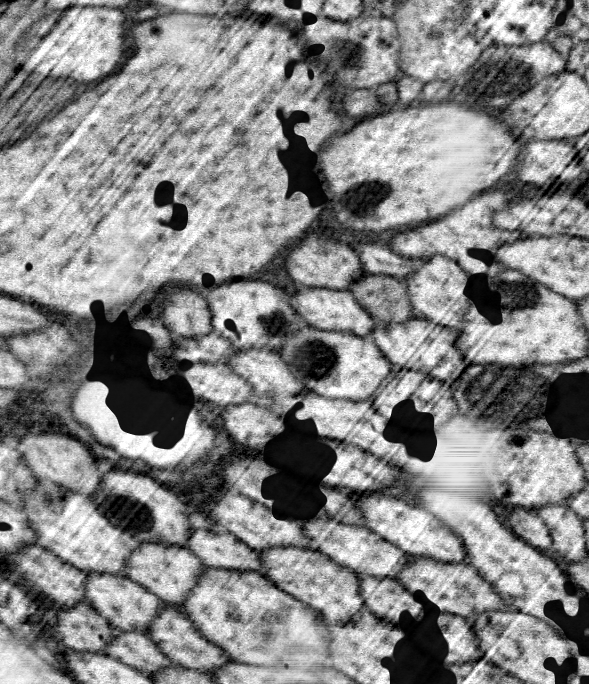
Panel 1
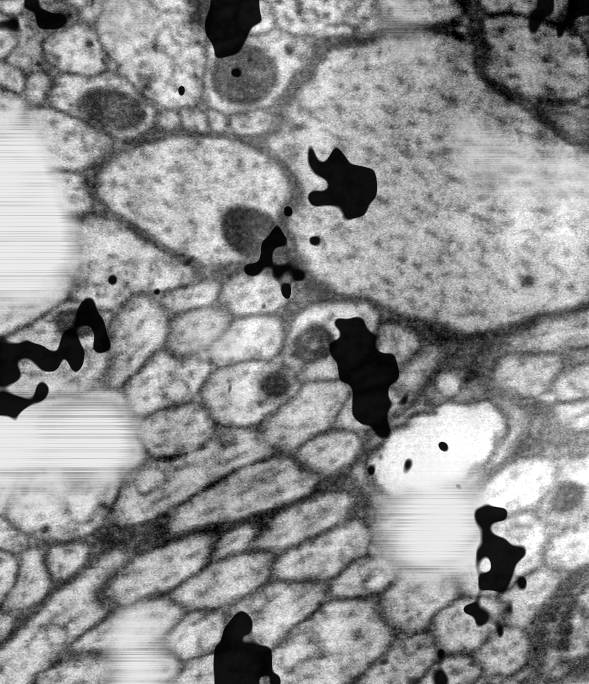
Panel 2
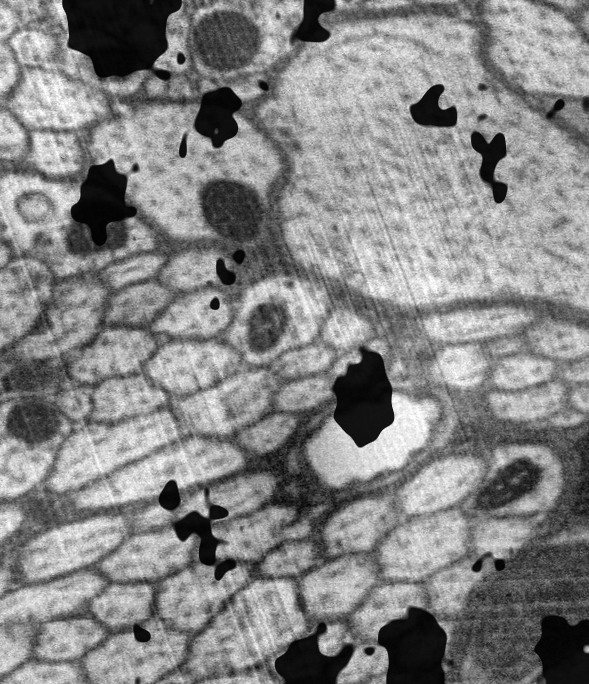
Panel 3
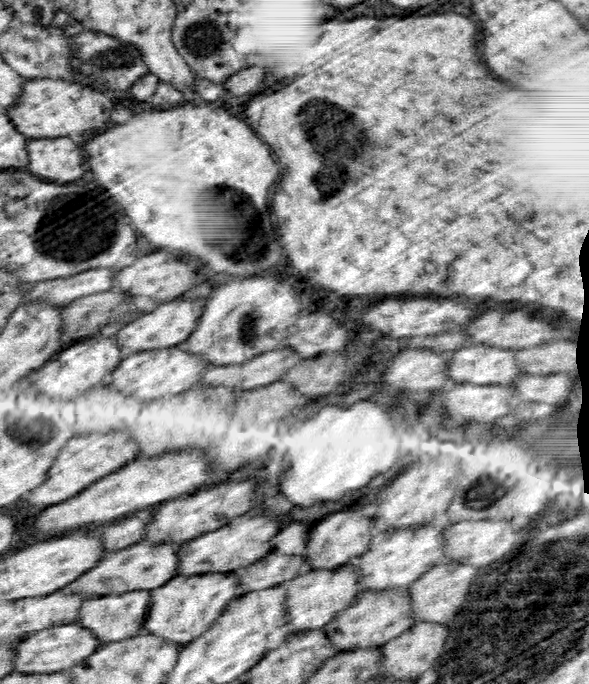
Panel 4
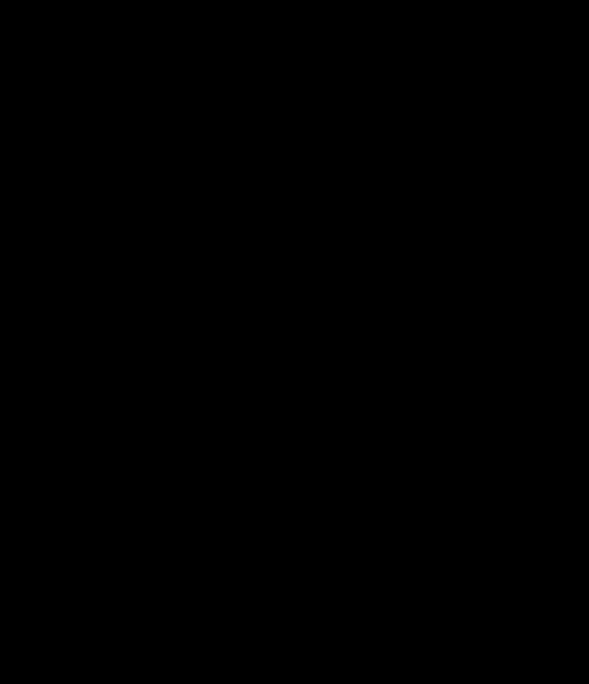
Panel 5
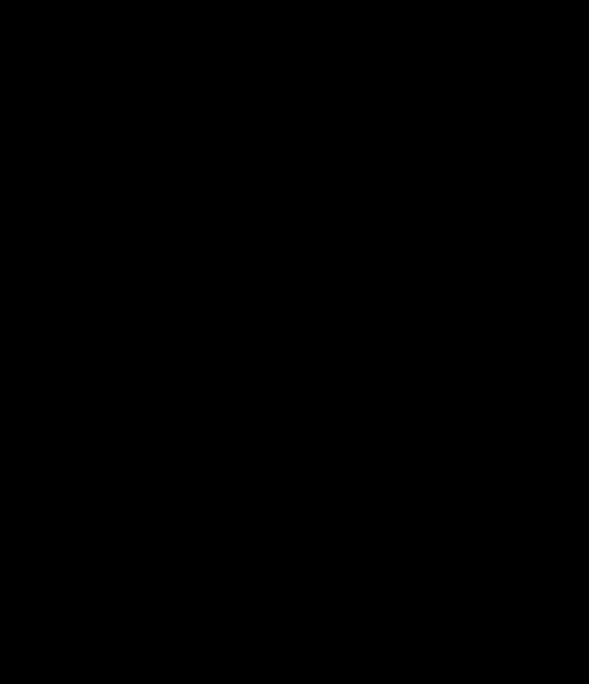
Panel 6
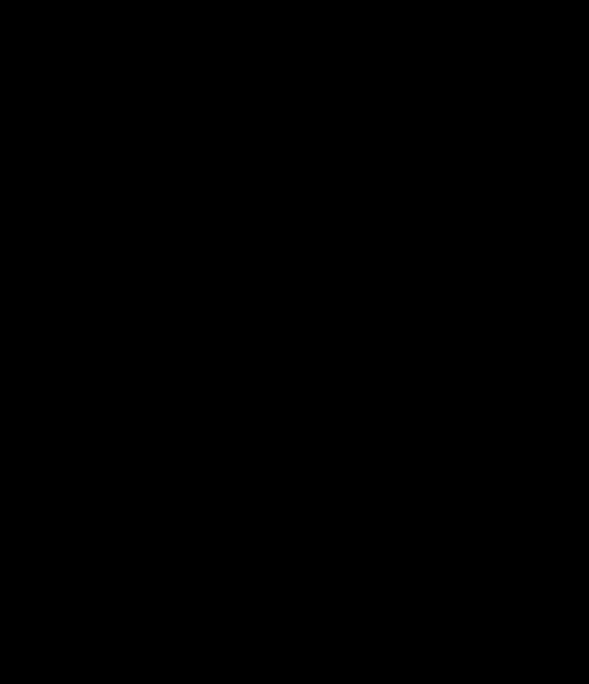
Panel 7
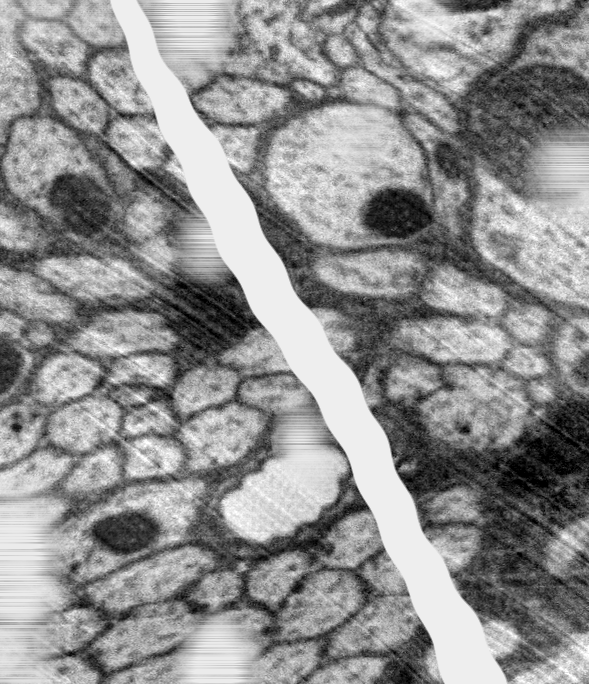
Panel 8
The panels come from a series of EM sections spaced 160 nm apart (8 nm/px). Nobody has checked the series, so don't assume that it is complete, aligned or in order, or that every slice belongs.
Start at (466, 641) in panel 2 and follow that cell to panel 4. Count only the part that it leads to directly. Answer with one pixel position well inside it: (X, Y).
(376, 617)

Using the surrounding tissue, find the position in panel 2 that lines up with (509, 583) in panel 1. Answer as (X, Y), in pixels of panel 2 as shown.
(99, 608)

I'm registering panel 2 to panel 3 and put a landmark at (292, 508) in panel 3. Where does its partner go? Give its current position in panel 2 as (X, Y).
(341, 540)

